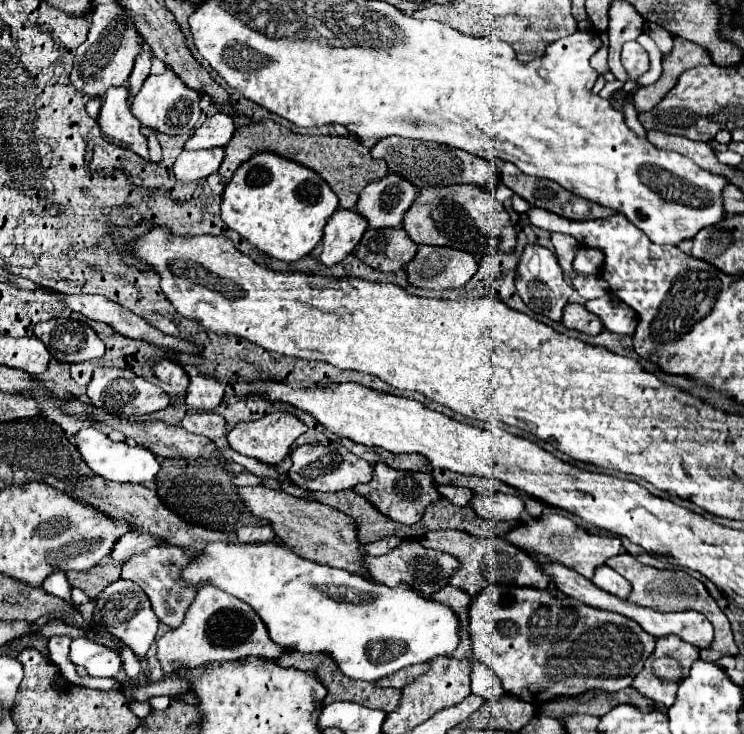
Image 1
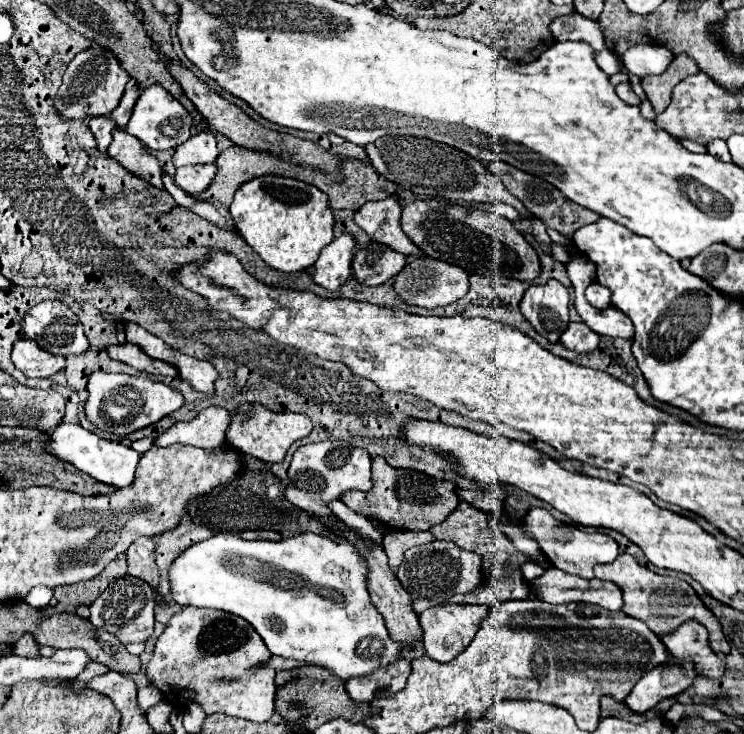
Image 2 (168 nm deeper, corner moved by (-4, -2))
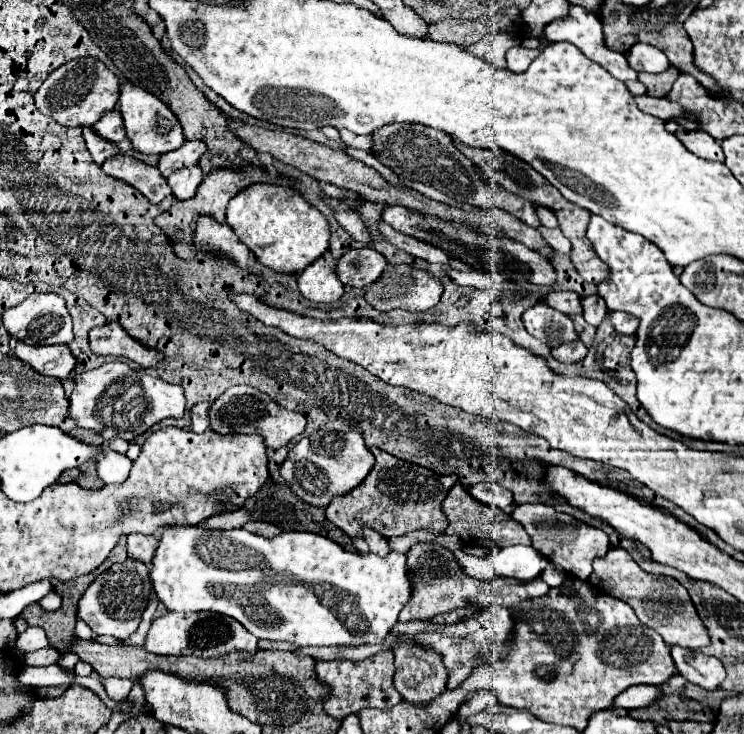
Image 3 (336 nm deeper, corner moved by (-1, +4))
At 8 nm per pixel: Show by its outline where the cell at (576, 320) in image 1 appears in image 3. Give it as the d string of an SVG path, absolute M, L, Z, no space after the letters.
M577 338L577 340L573 340L573 342L565 342L565 344L557 346L557 348L553 348L551 354L553 354L557 360L561 360L561 362L579 362L579 358L585 358L587 346Z

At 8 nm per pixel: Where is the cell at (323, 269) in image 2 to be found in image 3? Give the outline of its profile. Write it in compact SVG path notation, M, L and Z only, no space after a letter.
M317 258L313 264L309 264L299 276L299 290L301 294L311 302L335 302L345 292L345 286L341 284L335 268L327 268L325 258Z

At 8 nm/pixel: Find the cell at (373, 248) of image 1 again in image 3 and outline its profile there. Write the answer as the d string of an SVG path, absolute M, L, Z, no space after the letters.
M373 248L349 250L337 260L337 276L345 286L365 288L385 270L387 258Z

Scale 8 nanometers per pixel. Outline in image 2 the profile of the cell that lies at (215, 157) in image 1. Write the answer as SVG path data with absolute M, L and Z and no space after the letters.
M200 164L200 166L184 166L176 170L174 182L190 196L204 192L216 176L214 164Z

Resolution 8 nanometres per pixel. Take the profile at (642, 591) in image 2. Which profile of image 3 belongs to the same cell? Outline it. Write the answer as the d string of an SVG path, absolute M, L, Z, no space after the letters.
M611 548L603 558L597 558L593 564L593 574L591 574L589 582L595 588L599 588L599 592L611 594L611 596L627 602L635 610L637 618L645 626L659 632L669 646L679 644L679 646L697 650L697 648L711 644L711 636L709 636L703 620L699 618L695 604L687 598L687 594L683 594L681 588L675 588L677 582L669 580L667 576L645 574L645 570L641 570L637 566L637 562L629 556L629 552L625 548Z

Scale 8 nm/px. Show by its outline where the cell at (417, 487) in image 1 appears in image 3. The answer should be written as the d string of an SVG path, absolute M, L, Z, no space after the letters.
M373 448L371 452L377 460L375 470L371 470L369 478L365 478L365 482L361 482L361 486L353 488L349 494L335 496L327 506L327 518L351 538L361 536L361 526L371 526L383 538L403 536L419 528L429 528L435 534L443 532L447 526L447 516L441 510L441 502L459 478L455 474L435 474L427 468L409 464L377 448Z

